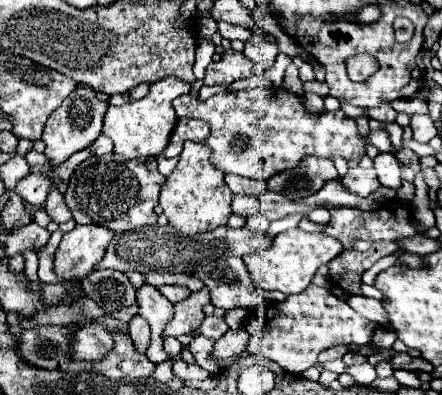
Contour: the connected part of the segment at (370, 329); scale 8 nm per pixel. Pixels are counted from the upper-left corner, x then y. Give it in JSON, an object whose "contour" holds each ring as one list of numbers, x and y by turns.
{"contour":[[309,285,305,293,297,297,287,297,281,303,279,313,271,313,265,325,265,319,251,319,245,323,249,331,247,351,259,355,267,361,277,363,291,375,301,375,305,369,317,365,317,355,333,345,367,345,377,329,377,323,355,313,343,299,335,297,325,287]]}

